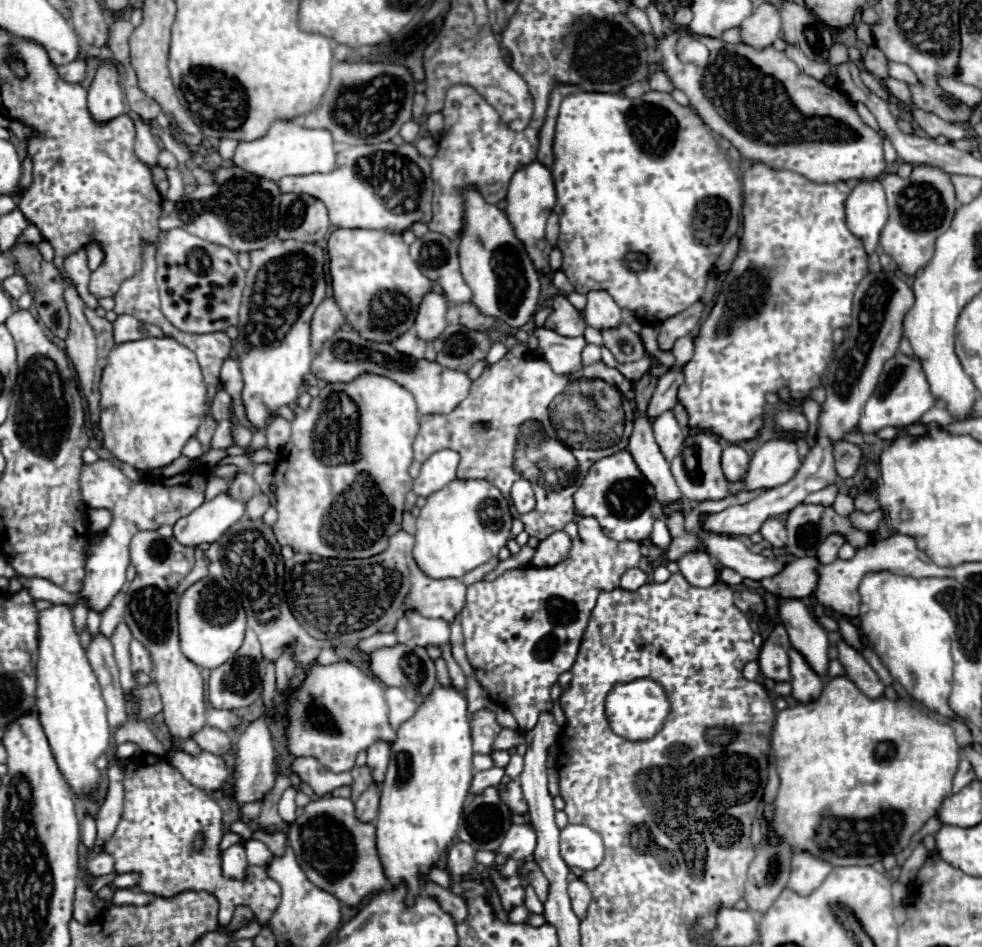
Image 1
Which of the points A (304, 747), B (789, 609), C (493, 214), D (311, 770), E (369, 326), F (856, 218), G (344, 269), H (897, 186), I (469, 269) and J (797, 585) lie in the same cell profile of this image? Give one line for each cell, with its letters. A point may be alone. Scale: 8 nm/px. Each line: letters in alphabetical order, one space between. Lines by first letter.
A
B
C I
D
E G
F
H
J

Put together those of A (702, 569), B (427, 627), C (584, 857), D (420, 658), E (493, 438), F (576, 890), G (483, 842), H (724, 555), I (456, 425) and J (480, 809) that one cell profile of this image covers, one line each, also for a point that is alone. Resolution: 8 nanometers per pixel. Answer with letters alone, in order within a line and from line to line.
A
B
C
D
E I
F
G J
H

